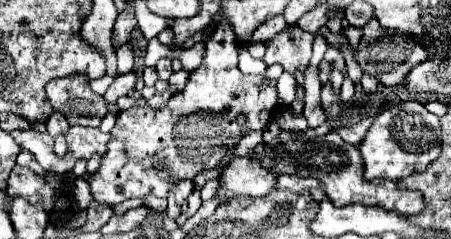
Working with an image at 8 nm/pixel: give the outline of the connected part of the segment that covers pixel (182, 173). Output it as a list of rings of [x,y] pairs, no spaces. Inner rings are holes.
[[[221,20],[205,42],[203,62],[189,74],[183,92],[173,94],[167,106],[159,110],[133,106],[117,114],[107,154],[103,156],[99,170],[87,178],[93,200],[113,206],[127,198],[143,198],[147,194],[165,198],[173,178],[193,180],[197,172],[219,164],[225,154],[223,148],[237,144],[241,138],[241,132],[237,130],[237,114],[247,114],[251,130],[263,130],[273,116],[277,106],[275,80],[261,90],[261,78],[263,76],[247,76],[239,72],[237,38],[229,22]],[[161,158],[167,158],[167,166],[157,166]]]

